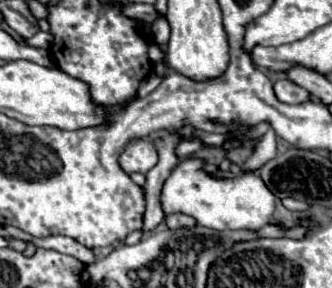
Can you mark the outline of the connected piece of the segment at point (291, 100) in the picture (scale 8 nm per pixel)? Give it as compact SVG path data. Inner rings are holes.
M287 78L285 80L277 80L273 84L273 92L275 92L277 100L285 102L285 104L303 104L303 102L311 100L311 94L305 88L297 86L295 82L291 82Z

